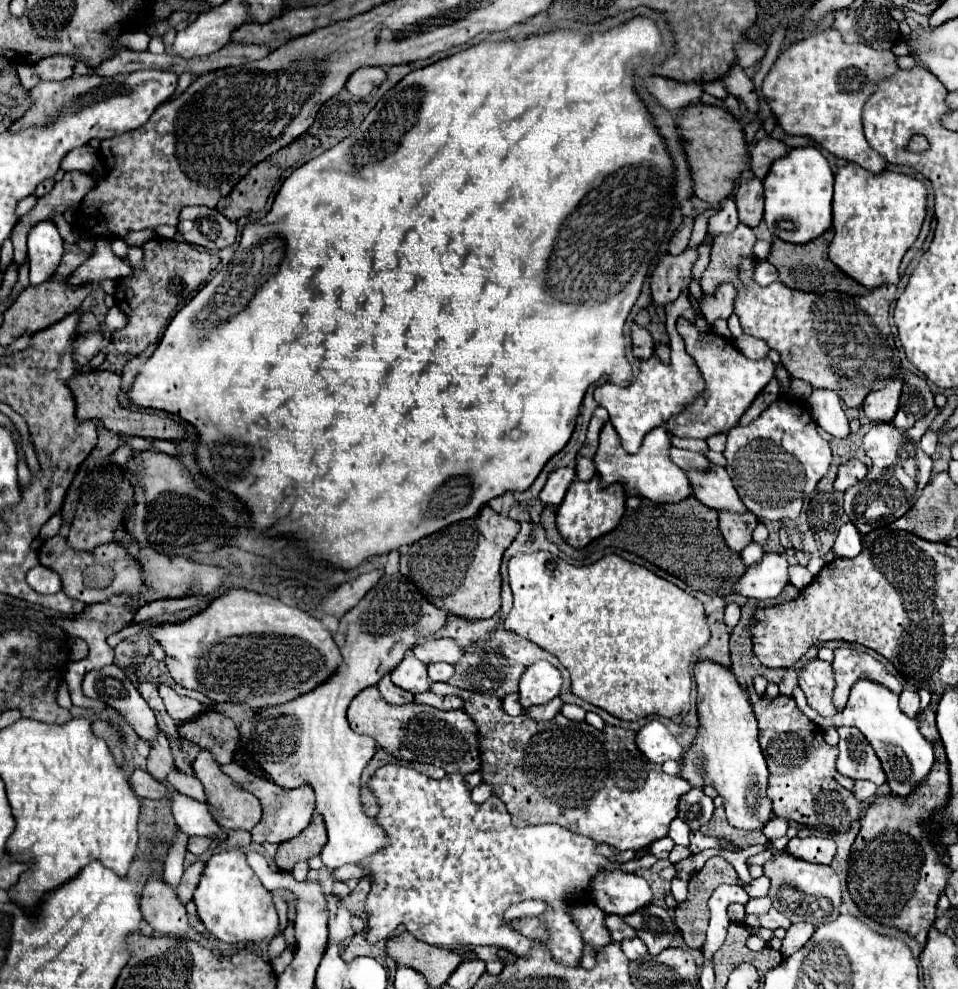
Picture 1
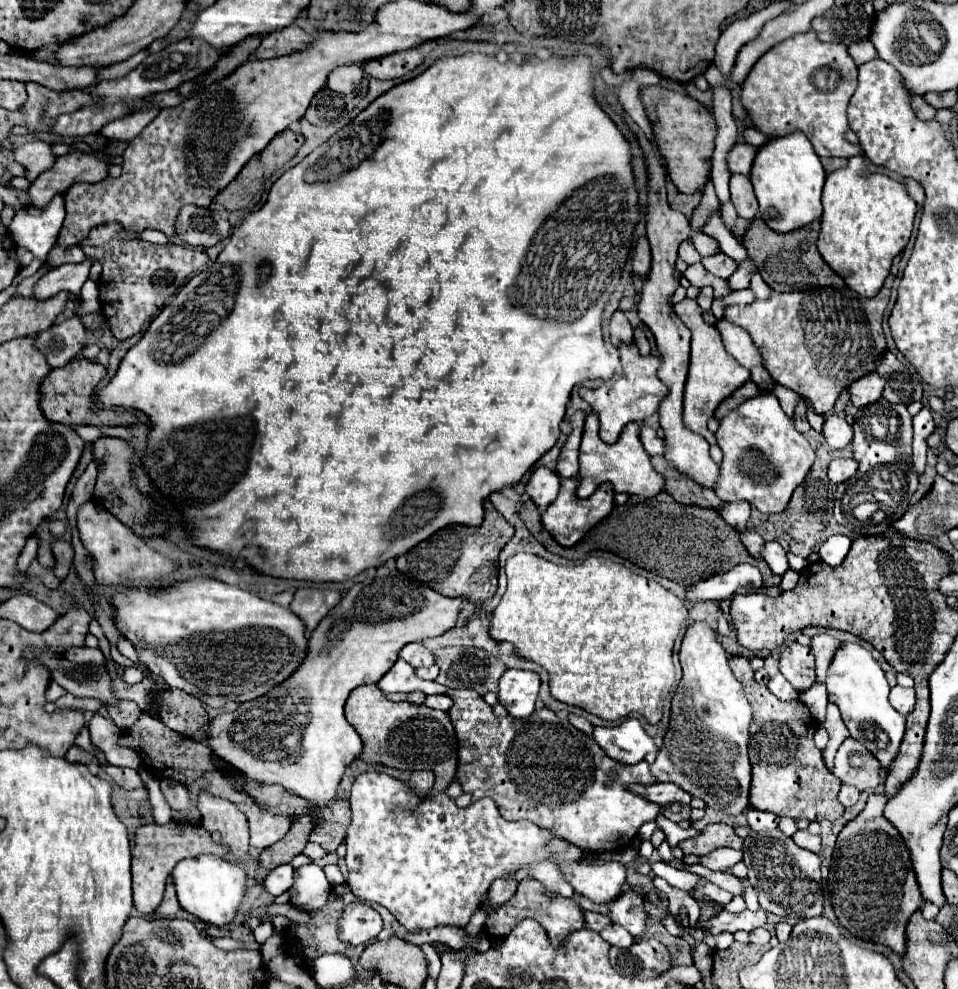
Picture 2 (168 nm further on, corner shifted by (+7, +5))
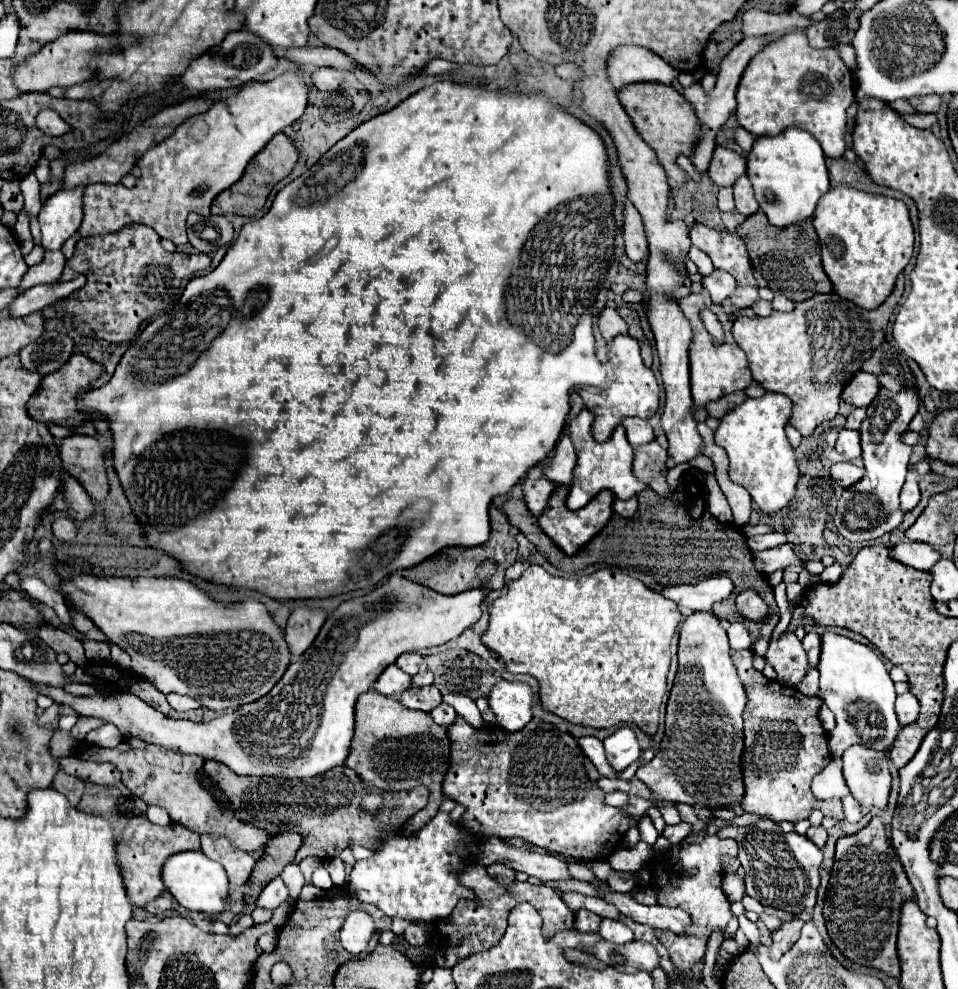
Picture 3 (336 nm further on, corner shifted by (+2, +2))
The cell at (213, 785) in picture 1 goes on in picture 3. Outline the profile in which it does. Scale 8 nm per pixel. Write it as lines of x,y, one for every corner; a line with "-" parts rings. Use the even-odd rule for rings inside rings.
202,834
202,852
226,868
230,878
230,888
244,884
250,878
252,868
256,864
250,852
244,852
234,844
230,844
226,836

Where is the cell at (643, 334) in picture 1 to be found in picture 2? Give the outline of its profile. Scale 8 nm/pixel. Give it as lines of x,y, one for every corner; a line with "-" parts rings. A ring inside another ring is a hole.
615,311
613,317
609,319
609,335
611,335
613,345
633,343
633,329
631,329
623,311

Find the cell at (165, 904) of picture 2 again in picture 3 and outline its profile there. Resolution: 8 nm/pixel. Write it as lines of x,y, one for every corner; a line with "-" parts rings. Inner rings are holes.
164,894
164,896
156,898
154,902
146,904
144,910
148,910
148,912
154,914
154,916
160,916
160,914
164,914
164,912
174,912
174,898
172,898
170,894

